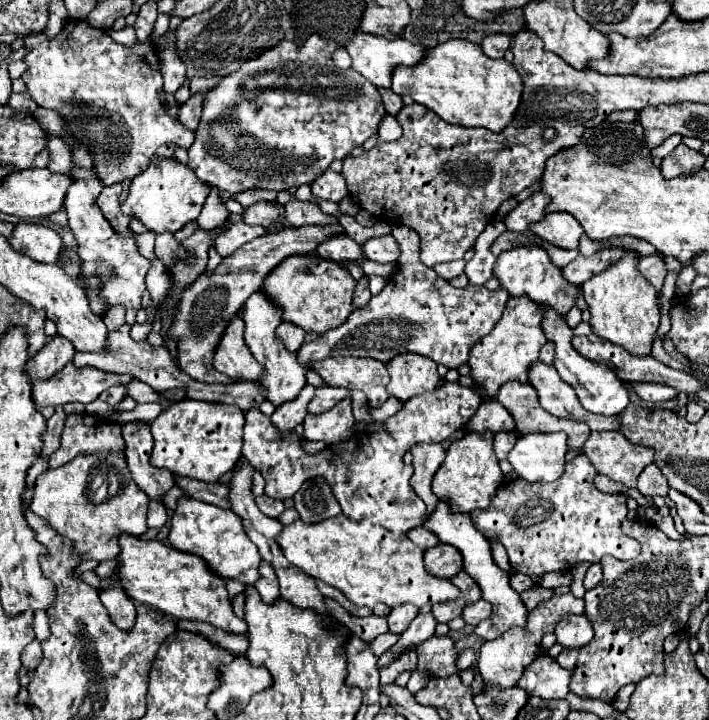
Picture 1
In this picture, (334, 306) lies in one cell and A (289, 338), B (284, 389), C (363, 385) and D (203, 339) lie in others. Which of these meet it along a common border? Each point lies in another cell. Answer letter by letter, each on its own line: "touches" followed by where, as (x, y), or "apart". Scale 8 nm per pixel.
A: touches (295, 324)
B: touches (273, 303)
C: apart
D: touches (282, 260)

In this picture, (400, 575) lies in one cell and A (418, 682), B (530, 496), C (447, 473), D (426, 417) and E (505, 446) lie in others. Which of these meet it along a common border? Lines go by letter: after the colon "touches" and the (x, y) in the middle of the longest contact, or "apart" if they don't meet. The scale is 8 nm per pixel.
A: apart
B: apart
C: apart
D: touches (374, 520)
E: apart

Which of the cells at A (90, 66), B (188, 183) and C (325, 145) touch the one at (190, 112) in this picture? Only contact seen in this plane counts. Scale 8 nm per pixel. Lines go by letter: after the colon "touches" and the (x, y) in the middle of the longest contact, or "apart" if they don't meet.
A: touches (183, 125)
B: apart
C: touches (201, 112)

